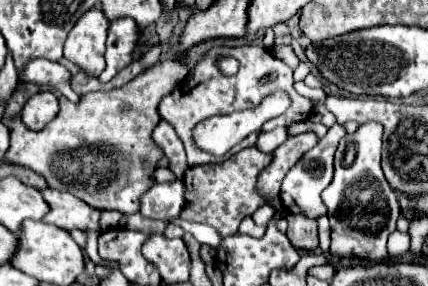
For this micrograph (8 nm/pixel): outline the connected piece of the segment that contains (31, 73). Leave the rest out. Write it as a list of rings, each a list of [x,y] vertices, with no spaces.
[[[44,58],[31,60],[26,65],[26,70],[20,74],[24,82],[34,82],[34,84],[48,84],[56,90],[60,90],[64,96],[76,103],[80,97],[72,92],[70,87],[71,74],[59,62],[53,62]]]

